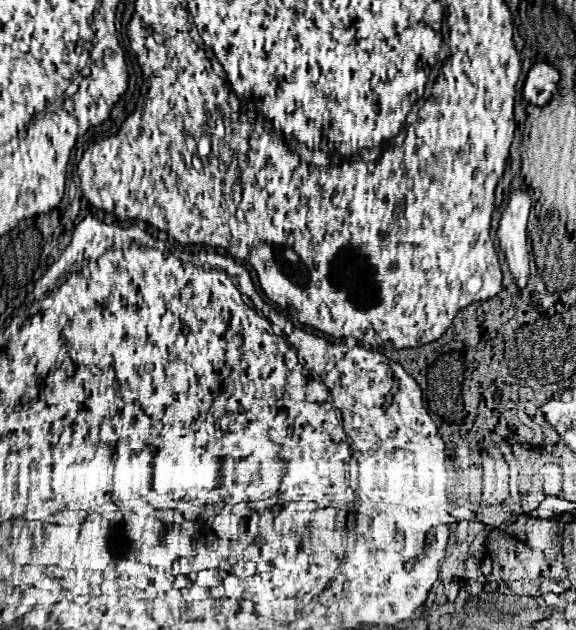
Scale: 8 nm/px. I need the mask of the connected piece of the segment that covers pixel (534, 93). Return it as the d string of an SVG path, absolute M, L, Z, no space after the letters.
M546 62L534 64L528 72L524 88L522 88L524 100L530 104L536 104L536 106L544 106L556 92L558 80L560 80L560 74L554 66L546 64Z

